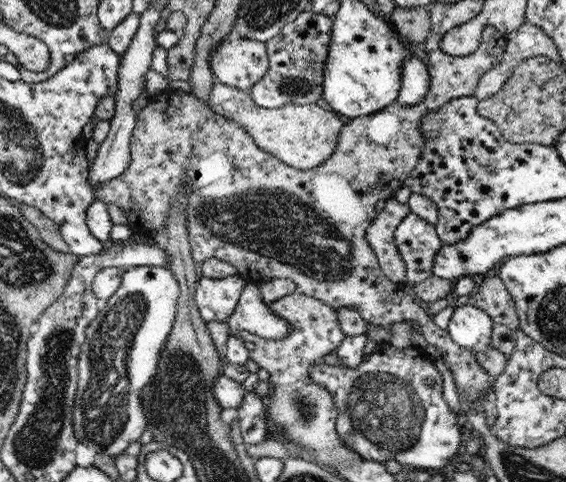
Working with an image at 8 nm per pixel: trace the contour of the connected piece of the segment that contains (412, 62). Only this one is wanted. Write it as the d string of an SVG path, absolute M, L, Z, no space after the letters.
M416 55L403 59L401 65L402 85L396 103L417 105L424 101L430 89L428 67Z

